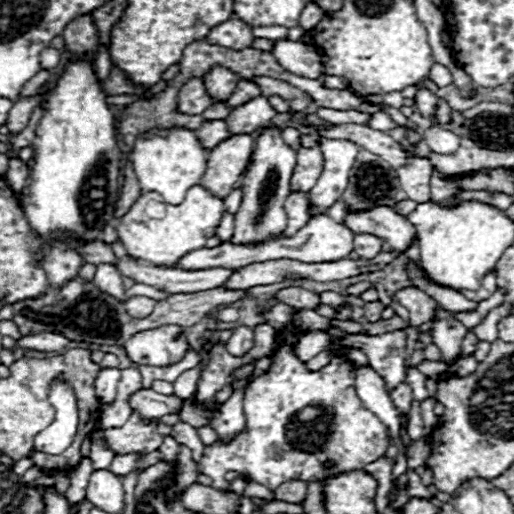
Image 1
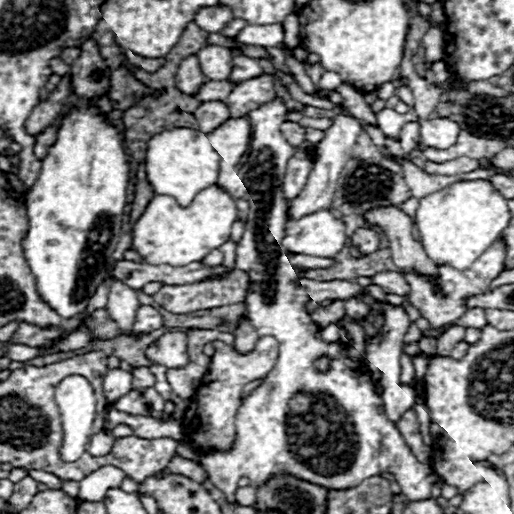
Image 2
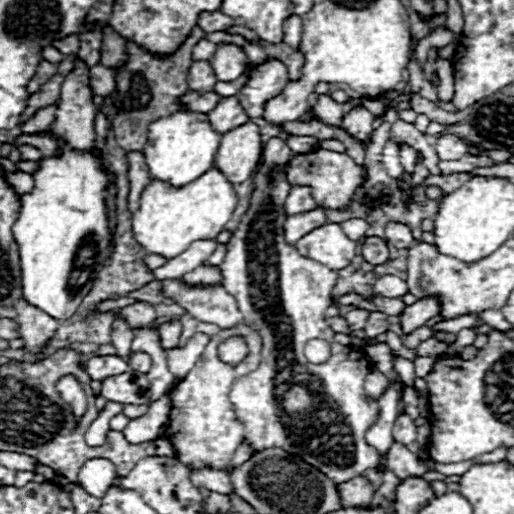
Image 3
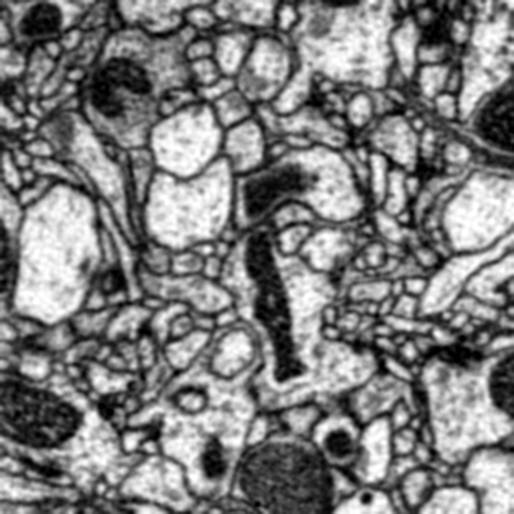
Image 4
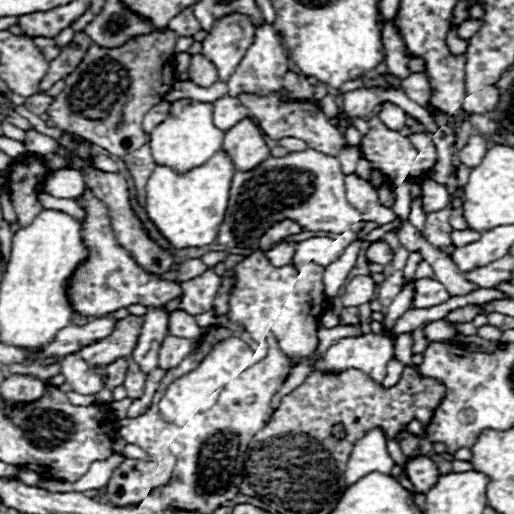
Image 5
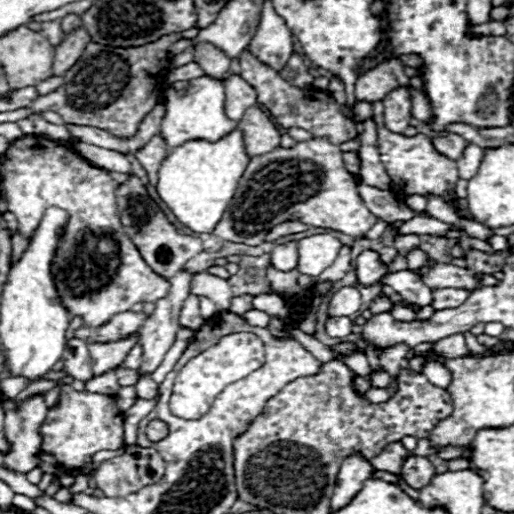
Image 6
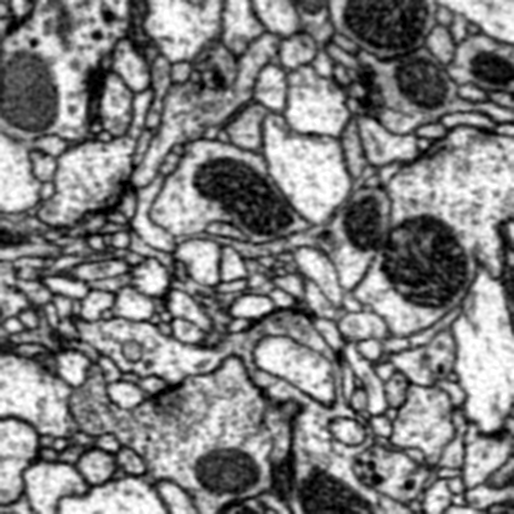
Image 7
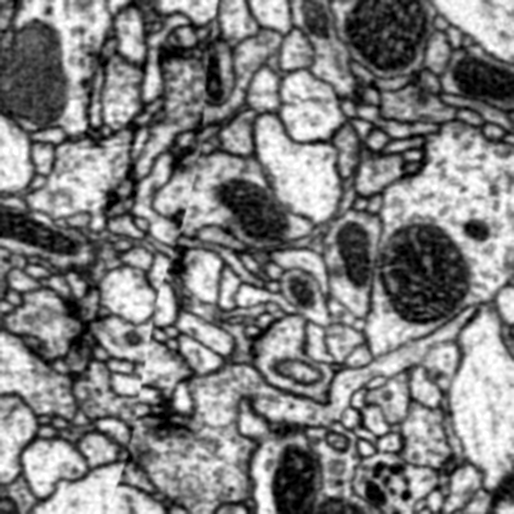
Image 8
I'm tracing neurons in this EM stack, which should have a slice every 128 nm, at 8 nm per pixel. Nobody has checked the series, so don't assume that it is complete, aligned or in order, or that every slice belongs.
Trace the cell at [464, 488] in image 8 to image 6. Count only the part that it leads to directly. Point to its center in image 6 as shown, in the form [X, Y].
[23, 434]

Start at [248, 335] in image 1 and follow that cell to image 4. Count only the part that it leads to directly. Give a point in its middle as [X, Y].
[208, 298]

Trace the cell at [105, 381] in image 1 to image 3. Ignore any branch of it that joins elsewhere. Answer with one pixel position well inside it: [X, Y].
[97, 368]

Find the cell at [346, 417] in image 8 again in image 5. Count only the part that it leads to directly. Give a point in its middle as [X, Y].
[135, 384]

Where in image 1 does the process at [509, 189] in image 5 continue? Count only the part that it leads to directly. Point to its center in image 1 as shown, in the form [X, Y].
[459, 245]

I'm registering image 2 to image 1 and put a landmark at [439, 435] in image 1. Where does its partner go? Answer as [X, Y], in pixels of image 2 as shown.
[447, 444]

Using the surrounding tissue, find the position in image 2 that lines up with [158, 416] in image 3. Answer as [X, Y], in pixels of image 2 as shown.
[166, 425]

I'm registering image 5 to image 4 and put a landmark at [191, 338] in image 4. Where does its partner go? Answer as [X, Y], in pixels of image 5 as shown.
[185, 345]

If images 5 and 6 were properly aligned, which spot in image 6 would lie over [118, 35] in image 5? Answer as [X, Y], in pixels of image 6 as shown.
[124, 28]

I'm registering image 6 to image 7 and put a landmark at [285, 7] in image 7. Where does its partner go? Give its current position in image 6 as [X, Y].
[228, 7]

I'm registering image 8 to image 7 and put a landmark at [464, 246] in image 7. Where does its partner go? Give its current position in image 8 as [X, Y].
[462, 257]

